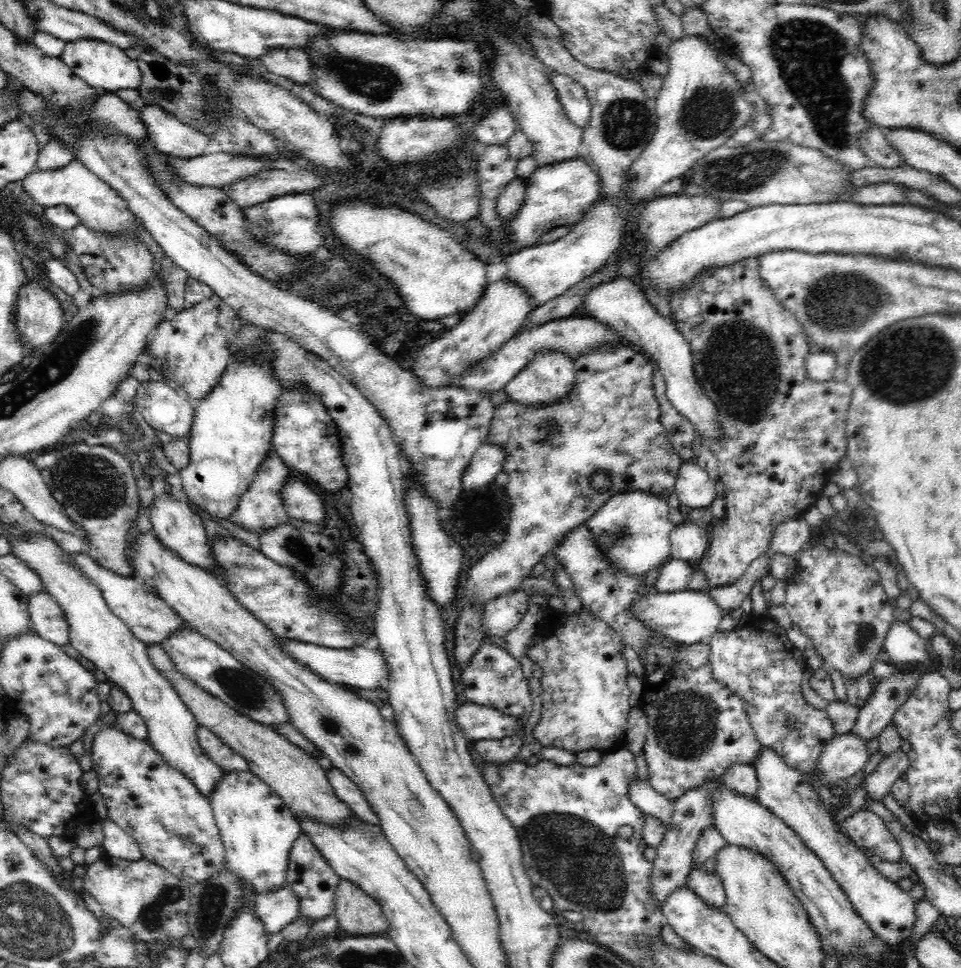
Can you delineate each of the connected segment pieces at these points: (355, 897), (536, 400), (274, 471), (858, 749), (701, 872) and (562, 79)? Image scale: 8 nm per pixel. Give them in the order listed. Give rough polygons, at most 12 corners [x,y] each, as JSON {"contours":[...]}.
{"contours":[[[339,880],[332,912],[351,937],[386,935],[380,905]],[[536,352],[505,386],[509,400],[552,404],[574,386],[574,359]],[[260,460],[232,522],[250,532],[291,522],[281,497],[292,467]],[[850,731],[823,748],[815,770],[828,789],[866,766],[868,740]],[[703,867],[688,872],[691,888],[722,909],[727,898],[720,877]],[[548,74],[569,122],[586,127],[591,105],[567,74]]]}

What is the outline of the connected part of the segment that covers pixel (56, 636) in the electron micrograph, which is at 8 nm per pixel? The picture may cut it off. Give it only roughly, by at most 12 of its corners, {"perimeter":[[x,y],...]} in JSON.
{"perimeter":[[29,597],[30,624],[42,639],[70,644],[69,624],[56,599]]}

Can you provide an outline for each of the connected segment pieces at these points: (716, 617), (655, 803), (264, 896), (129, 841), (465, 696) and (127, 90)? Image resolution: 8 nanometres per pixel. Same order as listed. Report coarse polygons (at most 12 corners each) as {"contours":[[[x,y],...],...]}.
{"contours":[[[708,591],[636,602],[646,627],[684,645],[706,642],[724,610]],[[646,780],[628,784],[628,799],[644,813],[672,822],[672,803]],[[287,884],[252,900],[268,933],[300,915],[300,898]],[[105,818],[103,848],[113,858],[143,859],[138,843]],[[484,642],[461,671],[462,701],[528,722],[521,664]],[[65,42],[60,58],[93,89],[130,96],[140,67],[115,44]]]}

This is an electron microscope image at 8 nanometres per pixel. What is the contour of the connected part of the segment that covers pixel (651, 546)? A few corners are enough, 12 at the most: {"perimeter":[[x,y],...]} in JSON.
{"perimeter":[[626,490],[586,523],[610,567],[667,563],[666,499]]}

